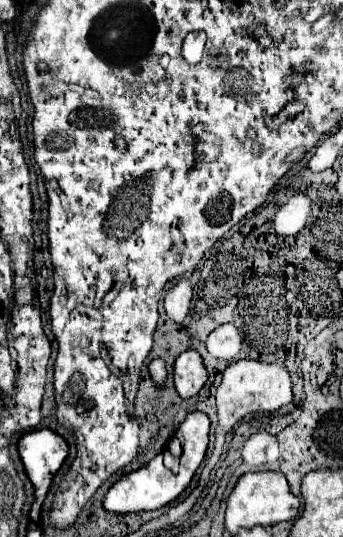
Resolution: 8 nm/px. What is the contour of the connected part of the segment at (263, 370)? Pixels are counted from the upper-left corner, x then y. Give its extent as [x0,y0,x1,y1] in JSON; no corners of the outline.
[214,360,292,454]

